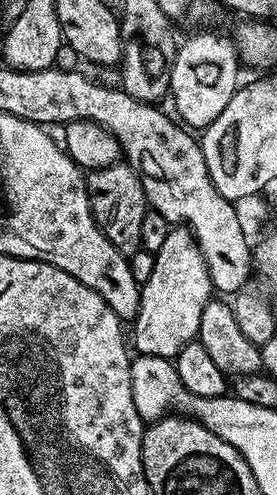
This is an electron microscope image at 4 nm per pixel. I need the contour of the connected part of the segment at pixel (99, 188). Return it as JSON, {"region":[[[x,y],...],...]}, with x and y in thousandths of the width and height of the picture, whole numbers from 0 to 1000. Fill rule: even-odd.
{"region":[[[422,327],[321,345],[310,356],[318,368],[318,406],[325,424],[339,432],[347,453],[397,481],[397,497],[426,505],[444,517],[477,519],[509,507],[513,440],[538,428],[534,402],[513,384],[505,356],[458,327]]]}

